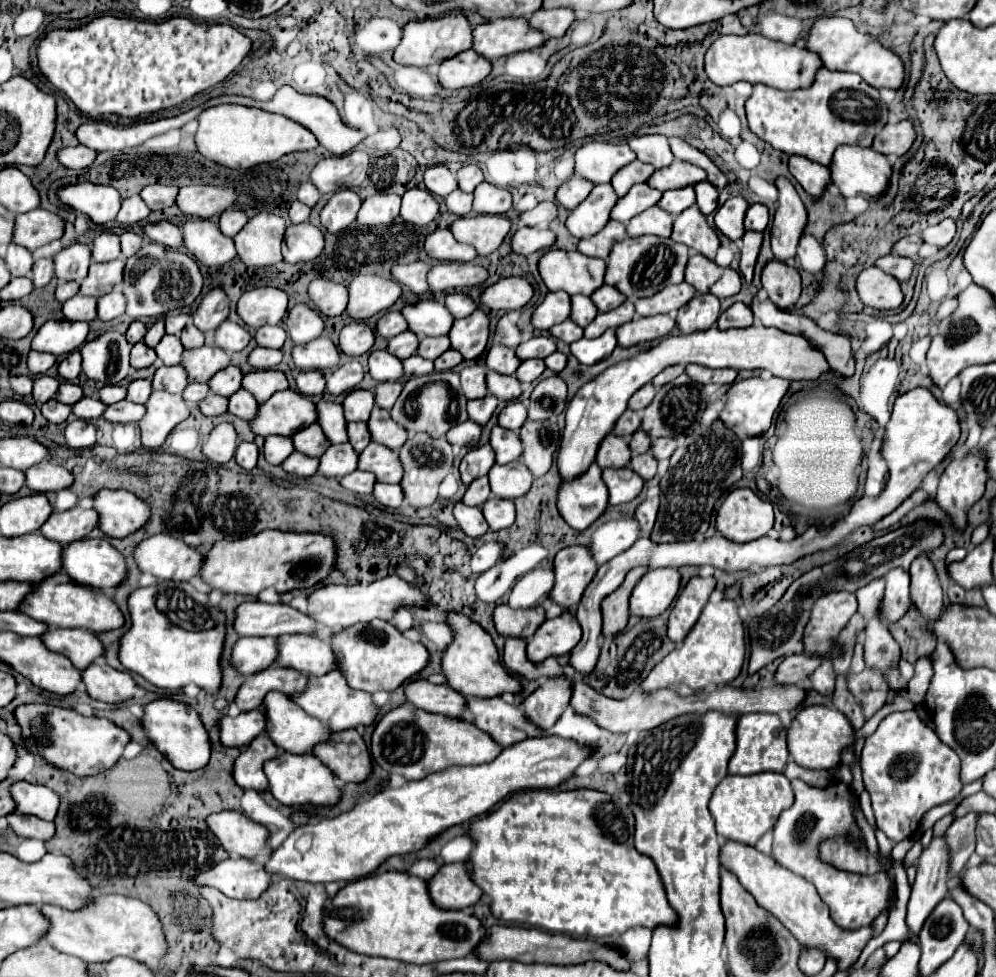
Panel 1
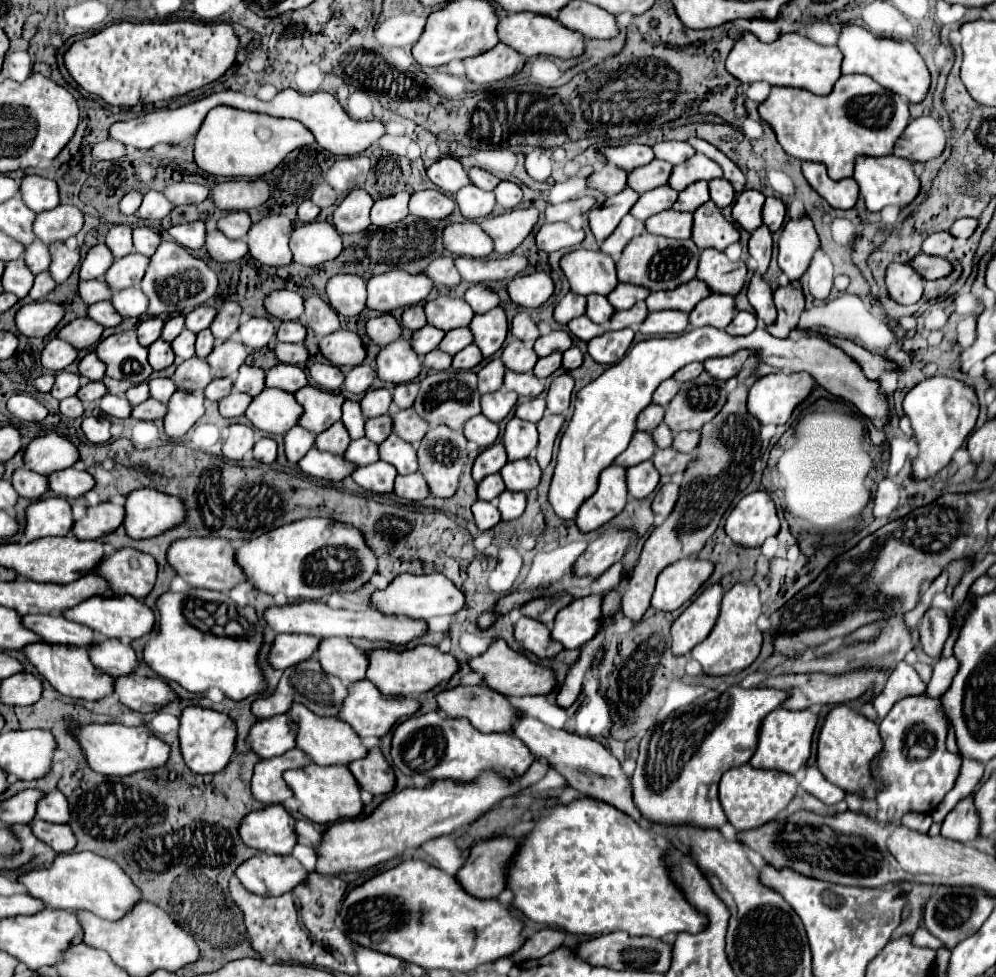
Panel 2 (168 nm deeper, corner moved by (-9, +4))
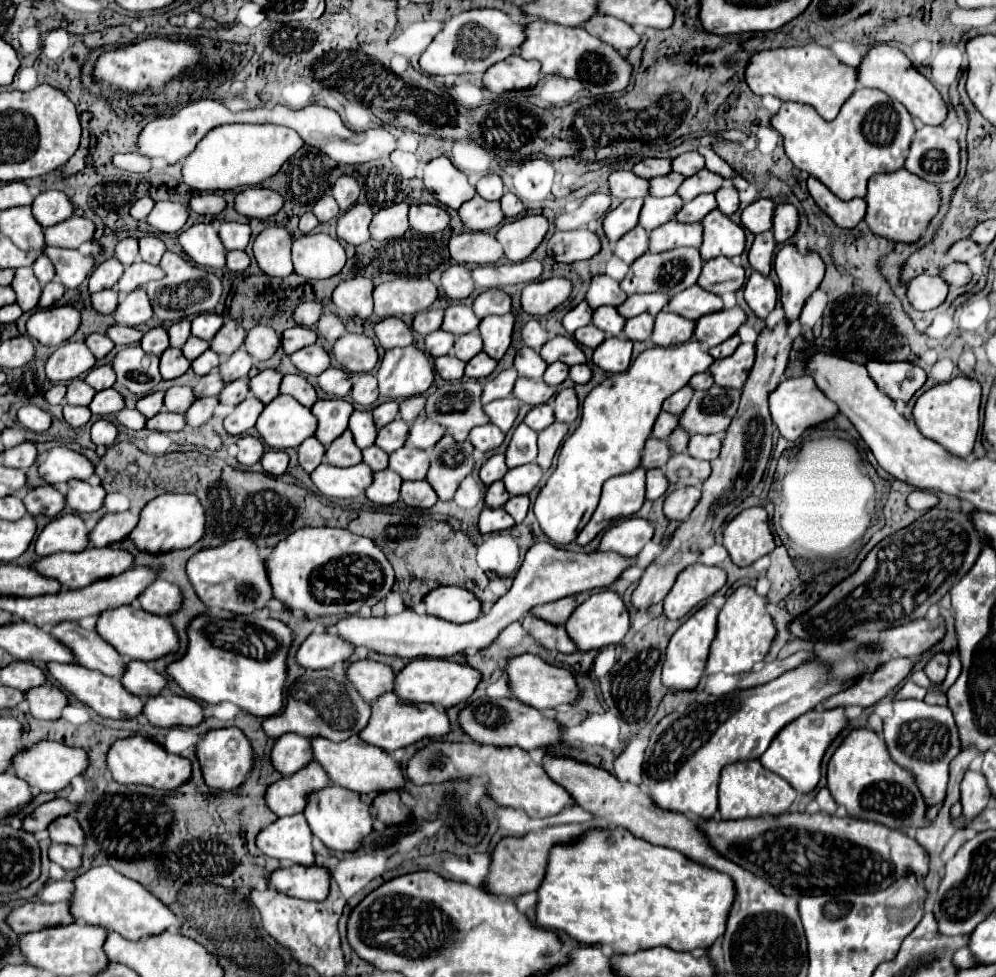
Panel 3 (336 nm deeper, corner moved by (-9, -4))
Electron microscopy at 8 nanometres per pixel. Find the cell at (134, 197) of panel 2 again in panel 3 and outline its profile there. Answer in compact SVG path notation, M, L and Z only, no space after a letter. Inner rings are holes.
M150 197L138 199L138 201L132 205L130 215L132 215L134 219L146 219L146 215L152 211L152 207L154 207L154 201L152 201Z

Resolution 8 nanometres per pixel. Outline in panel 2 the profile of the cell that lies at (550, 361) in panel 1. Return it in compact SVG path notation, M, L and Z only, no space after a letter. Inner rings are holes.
M572 347L572 349L564 351L564 363L562 363L562 367L566 371L572 371L572 369L576 369L580 365L582 365L582 351L578 347Z

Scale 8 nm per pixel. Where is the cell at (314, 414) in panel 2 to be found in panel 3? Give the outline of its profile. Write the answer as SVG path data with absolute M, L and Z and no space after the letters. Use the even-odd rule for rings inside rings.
M318 399L316 405L312 405L312 415L318 419L316 439L328 447L348 427L352 411L354 407L346 399Z

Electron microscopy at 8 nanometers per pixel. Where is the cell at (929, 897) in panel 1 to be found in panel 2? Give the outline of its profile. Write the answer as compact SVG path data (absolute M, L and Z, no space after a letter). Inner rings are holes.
M968 795L960 799L958 805L946 815L940 835L960 843L970 843L978 837L978 833L980 833L980 817L972 797Z

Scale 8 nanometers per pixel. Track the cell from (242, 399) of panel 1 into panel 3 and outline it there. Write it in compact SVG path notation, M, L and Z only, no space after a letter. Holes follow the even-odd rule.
M278 395L270 401L256 421L256 429L264 443L272 449L298 447L316 431L316 417L294 397Z

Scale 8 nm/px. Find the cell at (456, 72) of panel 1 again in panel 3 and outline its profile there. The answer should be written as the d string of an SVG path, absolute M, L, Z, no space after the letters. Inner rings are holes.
M512 53L512 57L500 61L498 65L492 65L482 75L482 83L492 93L504 93L512 89L528 89L538 83L540 63L526 61L518 53Z

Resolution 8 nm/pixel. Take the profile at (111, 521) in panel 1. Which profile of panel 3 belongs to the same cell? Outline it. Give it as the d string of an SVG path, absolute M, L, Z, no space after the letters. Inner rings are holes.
M160 495L144 505L140 511L140 521L128 535L140 551L148 553L168 553L174 549L186 549L194 545L204 535L204 509L194 495Z

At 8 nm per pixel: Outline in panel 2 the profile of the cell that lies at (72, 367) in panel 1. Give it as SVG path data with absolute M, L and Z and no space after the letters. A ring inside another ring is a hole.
M88 353L88 355L80 361L78 369L80 369L80 375L86 377L88 381L102 381L102 377L104 377L104 373L106 373L106 365L98 359L96 353Z

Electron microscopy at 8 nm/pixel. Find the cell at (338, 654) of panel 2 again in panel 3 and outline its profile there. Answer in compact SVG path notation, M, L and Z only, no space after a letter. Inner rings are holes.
M358 659L350 661L346 669L348 681L352 681L354 689L364 697L364 701L372 703L378 695L392 691L394 673L388 665L372 661L372 659Z

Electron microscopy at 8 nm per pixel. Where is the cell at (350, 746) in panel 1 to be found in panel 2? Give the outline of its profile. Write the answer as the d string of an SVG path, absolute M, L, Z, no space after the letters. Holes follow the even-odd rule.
M372 749L366 759L354 761L348 769L354 773L360 787L370 795L386 795L396 785L394 769L378 749Z

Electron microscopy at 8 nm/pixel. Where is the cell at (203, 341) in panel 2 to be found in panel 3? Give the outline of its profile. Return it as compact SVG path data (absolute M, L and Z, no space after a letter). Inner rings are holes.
M206 349L196 361L192 361L192 369L196 375L206 375L210 369L214 369L218 365L218 355L212 349Z

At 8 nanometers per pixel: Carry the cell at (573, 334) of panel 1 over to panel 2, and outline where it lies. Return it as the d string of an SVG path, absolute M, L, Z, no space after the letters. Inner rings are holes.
M586 315L582 317L576 317L568 323L568 329L582 341L590 341L594 339L596 335L602 335L606 331L606 325L598 325L598 323L592 323Z

